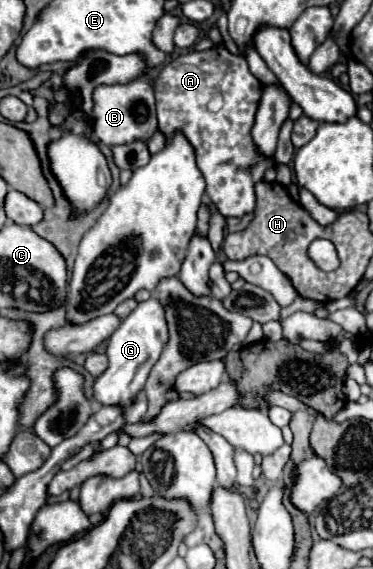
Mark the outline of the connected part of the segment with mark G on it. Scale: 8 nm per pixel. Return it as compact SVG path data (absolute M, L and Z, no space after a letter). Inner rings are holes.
M150 298L146 302L140 302L136 310L126 320L122 320L120 326L112 332L112 336L106 340L104 348L106 356L102 352L90 352L86 356L84 368L92 376L98 376L98 372L102 372L92 384L92 400L98 402L100 406L120 406L120 408L132 406L146 384L150 368L156 364L162 352L162 344L166 344L166 318L158 300Z

